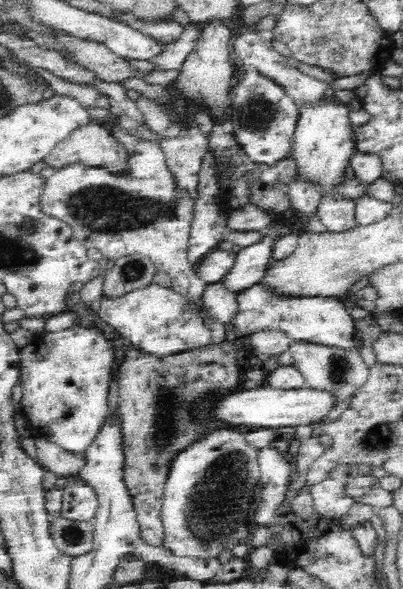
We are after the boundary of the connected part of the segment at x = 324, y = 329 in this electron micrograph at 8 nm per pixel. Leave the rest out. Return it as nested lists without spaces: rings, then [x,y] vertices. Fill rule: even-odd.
[[[264,283],[254,285],[237,295],[238,313],[231,321],[231,327],[242,337],[247,337],[254,331],[262,329],[278,329],[288,334],[292,342],[310,342],[337,347],[344,351],[359,351],[363,343],[355,338],[357,335],[355,321],[350,314],[350,308],[342,304],[341,298],[328,297],[296,297],[285,299],[271,293]]]

